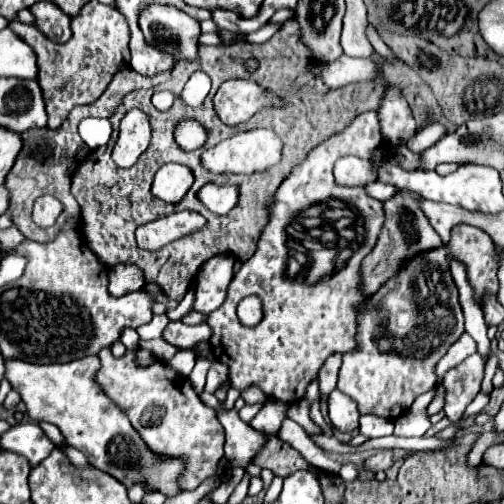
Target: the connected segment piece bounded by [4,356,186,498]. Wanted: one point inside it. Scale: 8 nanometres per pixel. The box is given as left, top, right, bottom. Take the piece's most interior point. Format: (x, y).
(67, 395)

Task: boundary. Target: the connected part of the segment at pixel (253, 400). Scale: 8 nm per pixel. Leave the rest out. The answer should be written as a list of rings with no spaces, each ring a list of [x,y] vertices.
[[[246,388],[244,392],[242,392],[242,396],[244,396],[244,400],[246,400],[246,404],[264,404],[268,398],[264,396],[264,392],[260,392],[258,388]]]

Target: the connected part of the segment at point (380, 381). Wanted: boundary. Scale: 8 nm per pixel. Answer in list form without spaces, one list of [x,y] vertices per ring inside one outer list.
[[[447,245],[430,250],[422,256],[412,258],[384,288],[366,300],[366,308],[358,318],[356,348],[344,354],[340,368],[338,390],[356,400],[360,414],[374,414],[386,420],[396,420],[408,412],[416,396],[432,390],[438,384],[434,374],[436,362],[448,352],[448,348],[464,334],[464,316],[458,302],[458,288],[450,276],[450,262],[446,254]]]

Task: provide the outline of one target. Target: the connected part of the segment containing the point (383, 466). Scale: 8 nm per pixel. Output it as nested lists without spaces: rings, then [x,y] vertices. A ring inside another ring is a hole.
[[[380,450],[366,460],[366,470],[370,470],[370,472],[388,470],[392,462],[394,462],[394,452],[392,450]]]

